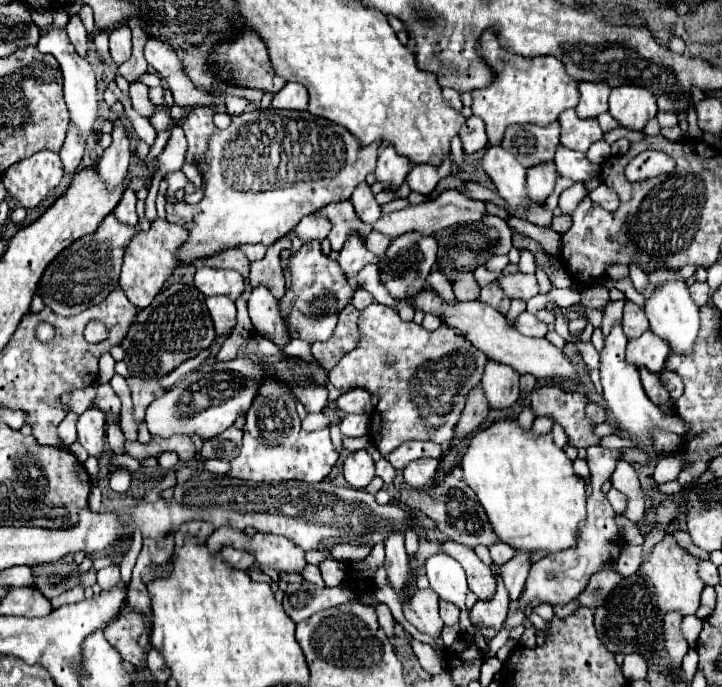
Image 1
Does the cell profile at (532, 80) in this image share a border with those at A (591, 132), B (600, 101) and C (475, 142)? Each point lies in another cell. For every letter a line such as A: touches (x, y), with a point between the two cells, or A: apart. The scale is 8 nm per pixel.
A: touches (565, 110)
B: touches (579, 94)
C: touches (484, 126)

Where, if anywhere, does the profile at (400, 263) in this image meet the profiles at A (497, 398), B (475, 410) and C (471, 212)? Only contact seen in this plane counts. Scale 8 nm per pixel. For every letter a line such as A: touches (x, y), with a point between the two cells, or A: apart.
A: apart
B: apart
C: touches (412, 232)

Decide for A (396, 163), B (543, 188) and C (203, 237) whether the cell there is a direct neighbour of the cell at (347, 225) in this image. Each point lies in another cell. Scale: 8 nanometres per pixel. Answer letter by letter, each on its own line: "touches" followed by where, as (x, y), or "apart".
A: apart
B: apart
C: touches (333, 202)

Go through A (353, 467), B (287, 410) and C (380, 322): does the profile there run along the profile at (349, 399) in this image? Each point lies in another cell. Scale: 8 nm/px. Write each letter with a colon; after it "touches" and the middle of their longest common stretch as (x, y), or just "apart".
A: apart
B: apart
C: touches (365, 390)

